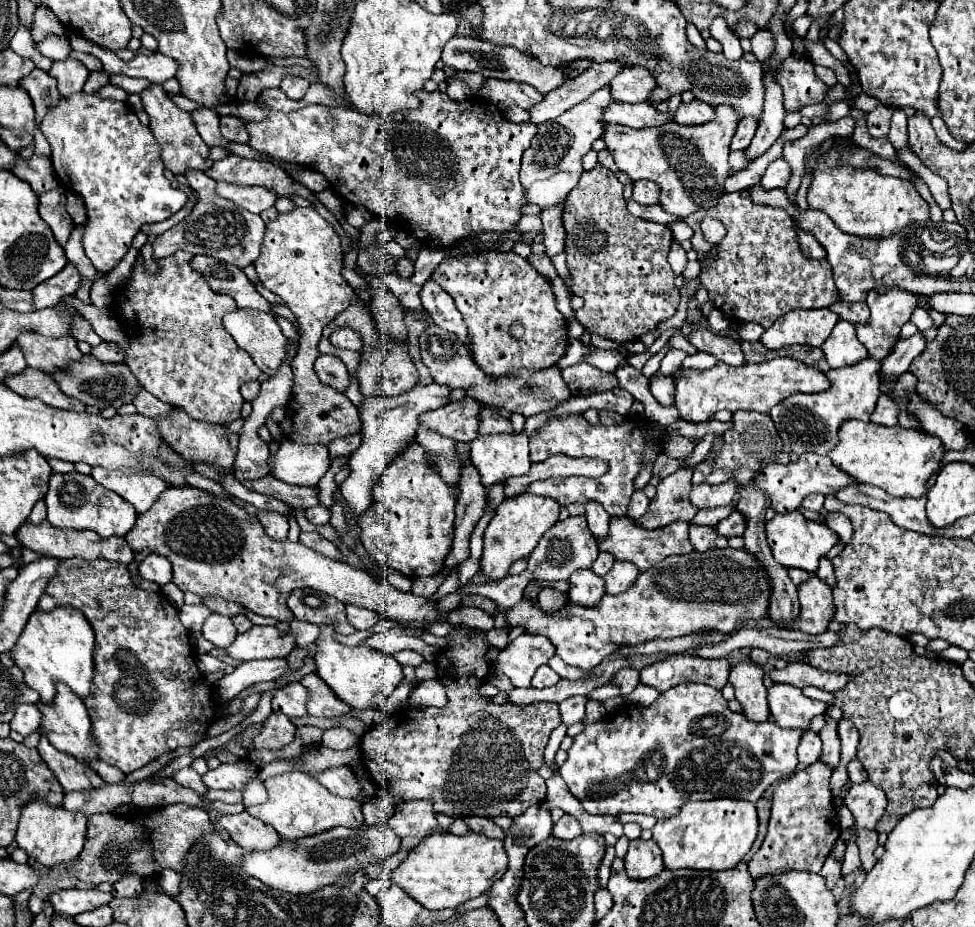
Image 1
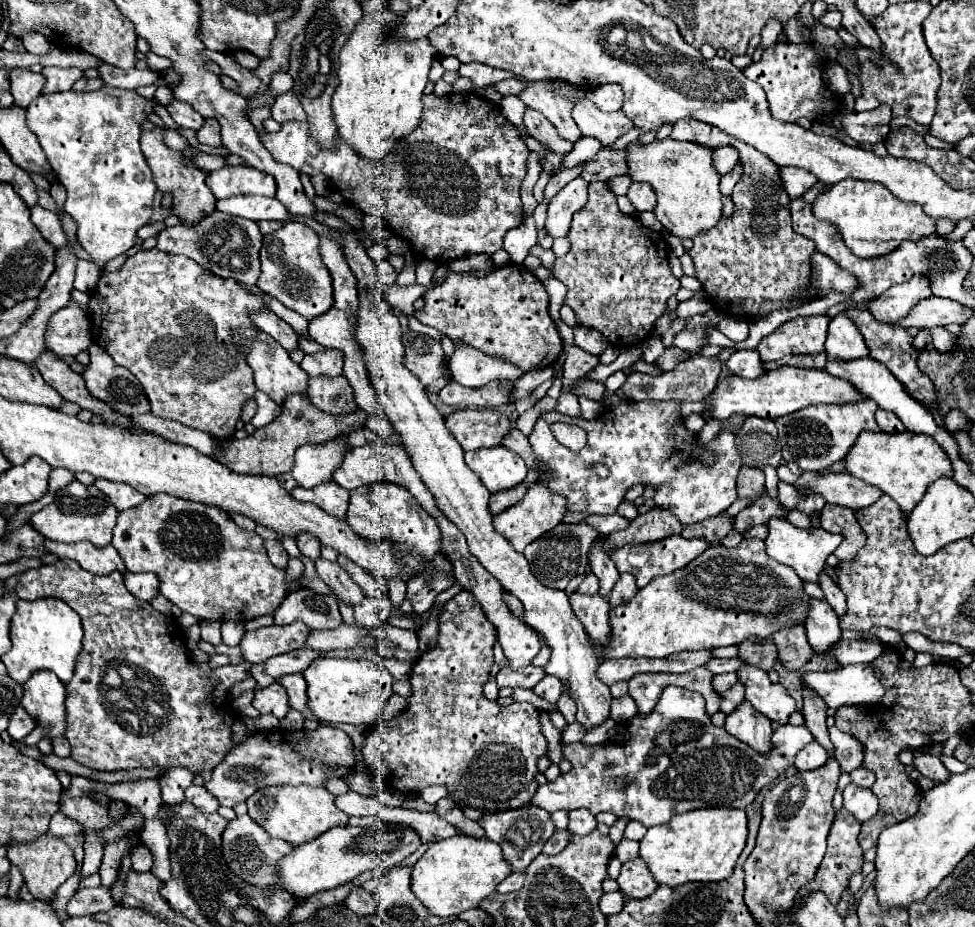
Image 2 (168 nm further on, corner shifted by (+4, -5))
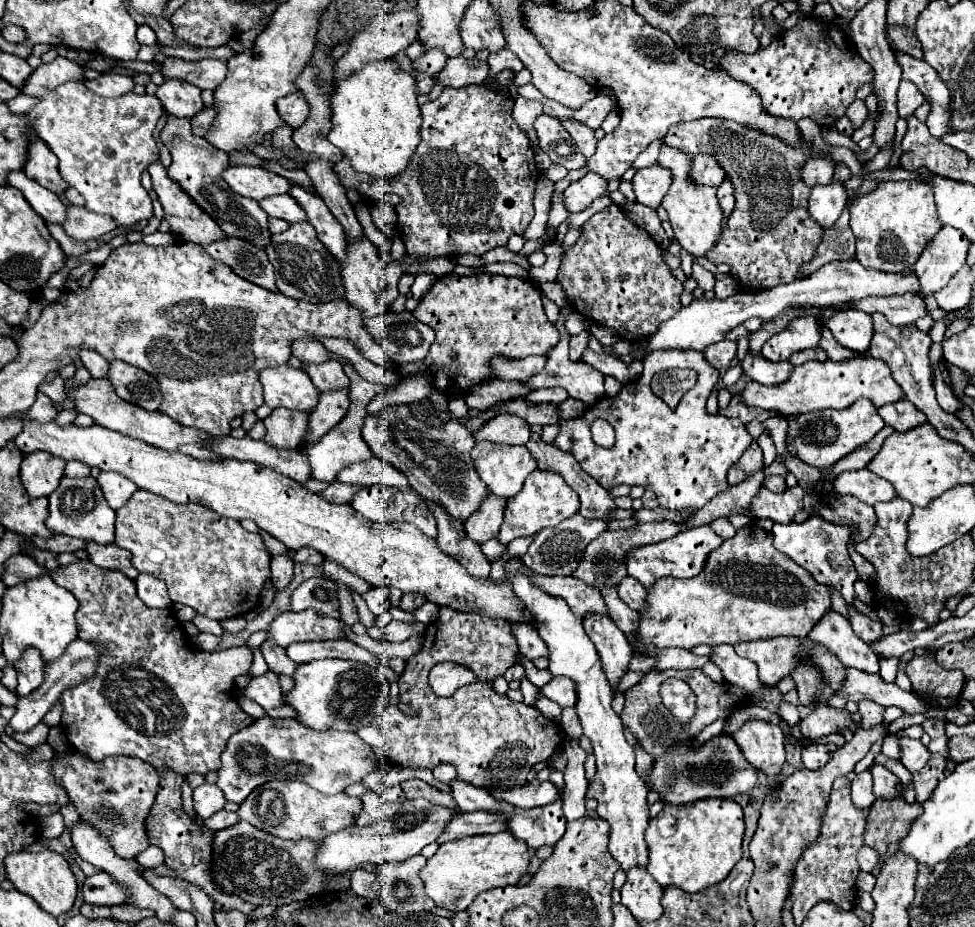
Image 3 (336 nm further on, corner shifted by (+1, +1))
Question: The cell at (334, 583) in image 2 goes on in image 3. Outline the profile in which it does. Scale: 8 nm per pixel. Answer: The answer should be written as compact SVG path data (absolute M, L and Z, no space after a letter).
M338 584L338 598L340 598L340 620L346 624L346 626L352 626L352 624L356 624L356 622L360 622L358 620L358 612L356 612L356 604L354 604L354 600L352 600L352 596L348 594L348 590L346 590L348 586L344 586L344 584Z

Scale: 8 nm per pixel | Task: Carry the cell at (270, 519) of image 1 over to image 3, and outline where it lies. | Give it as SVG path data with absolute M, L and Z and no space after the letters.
M286 554L274 556L272 562L270 562L270 572L272 572L270 578L272 578L272 584L274 584L276 592L284 590L292 580L292 562L290 562L290 558Z

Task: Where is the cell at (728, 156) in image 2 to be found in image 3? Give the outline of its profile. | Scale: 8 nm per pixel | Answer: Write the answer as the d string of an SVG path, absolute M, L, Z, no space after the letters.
M698 154L692 160L692 182L700 186L714 186L718 188L724 182L724 170L720 164L714 160L714 156Z

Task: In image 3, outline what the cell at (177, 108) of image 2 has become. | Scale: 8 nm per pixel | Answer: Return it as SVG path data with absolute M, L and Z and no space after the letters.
M164 80L164 84L156 88L154 96L160 98L168 114L190 118L204 108L200 92L200 88L196 88L194 84L184 84L184 80Z

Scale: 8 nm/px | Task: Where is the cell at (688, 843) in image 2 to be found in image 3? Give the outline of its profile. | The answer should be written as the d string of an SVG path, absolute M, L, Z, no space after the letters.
M698 800L696 804L684 804L680 808L676 806L664 806L662 812L650 820L650 826L646 830L646 842L650 848L650 864L648 872L652 878L662 886L678 886L684 892L700 892L714 884L720 884L734 864L742 858L742 836L744 836L744 814L740 804L734 800Z

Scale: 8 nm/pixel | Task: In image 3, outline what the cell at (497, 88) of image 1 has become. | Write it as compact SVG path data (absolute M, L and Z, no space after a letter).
M542 114L536 118L534 128L538 134L538 146L550 156L554 164L564 166L566 170L584 168L586 158L584 154L580 154L572 136L566 132L560 120L554 120L552 116Z

